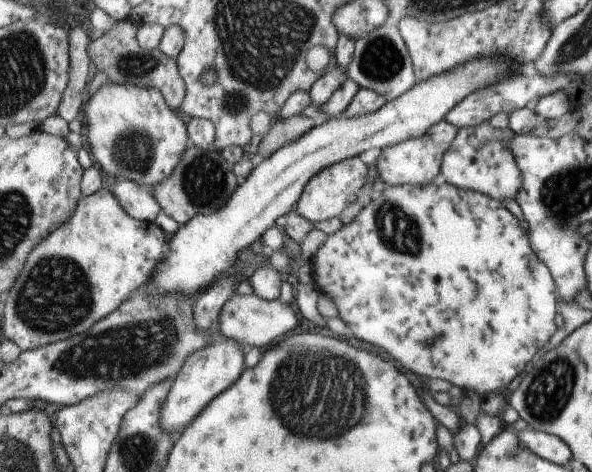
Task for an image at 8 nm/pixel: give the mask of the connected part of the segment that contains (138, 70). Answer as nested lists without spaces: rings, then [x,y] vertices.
[[[119,19],[119,23],[109,31],[98,33],[88,46],[89,60],[97,71],[105,72],[108,81],[156,89],[163,96],[168,108],[178,111],[185,95],[185,84],[177,71],[175,59],[164,56],[157,48],[141,49],[135,37],[137,27],[134,23]]]

